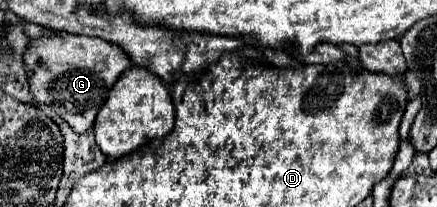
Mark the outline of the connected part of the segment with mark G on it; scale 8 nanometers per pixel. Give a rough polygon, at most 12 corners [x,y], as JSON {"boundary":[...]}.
{"boundary":[[70,33],[24,51],[34,101],[76,133],[130,65],[118,45]]}

